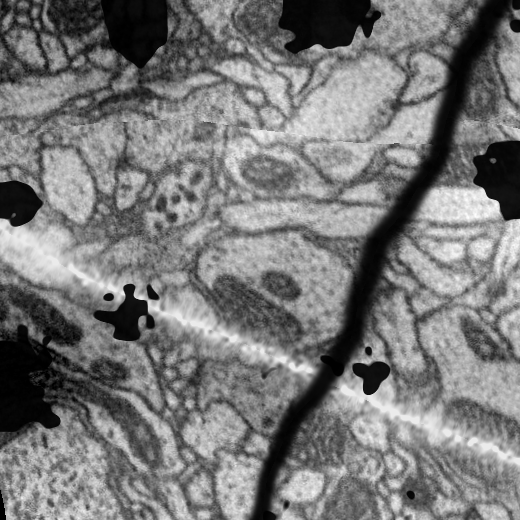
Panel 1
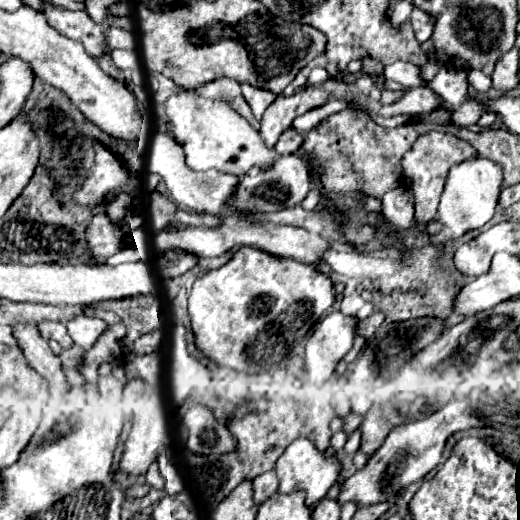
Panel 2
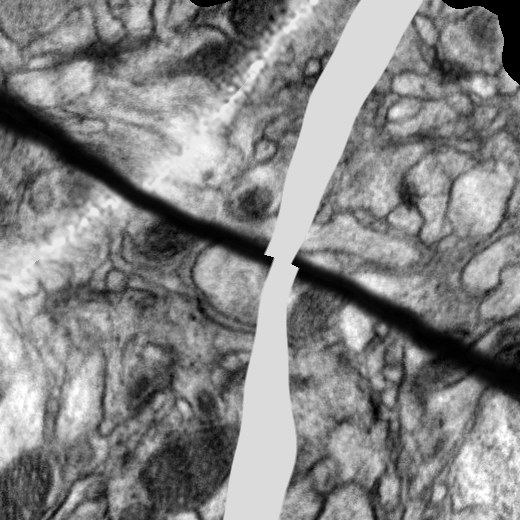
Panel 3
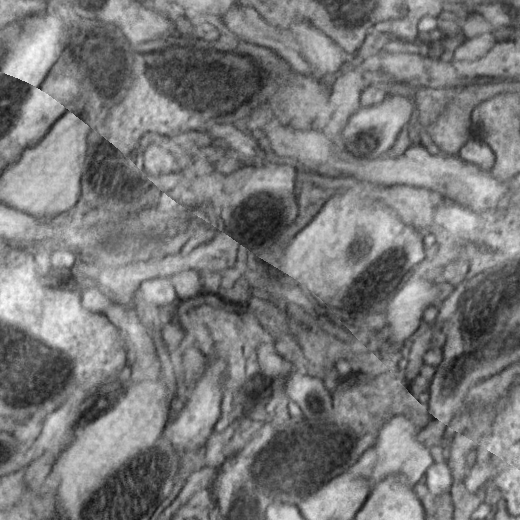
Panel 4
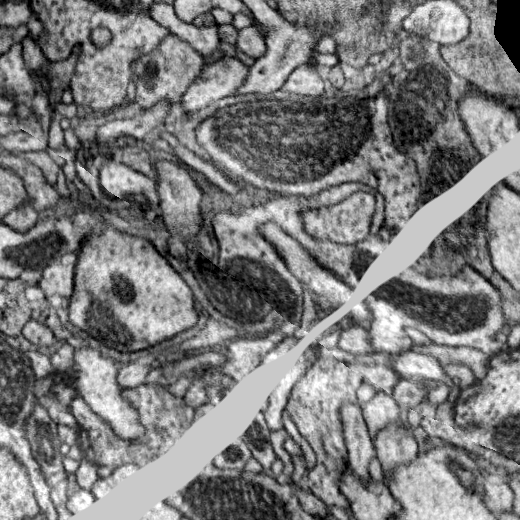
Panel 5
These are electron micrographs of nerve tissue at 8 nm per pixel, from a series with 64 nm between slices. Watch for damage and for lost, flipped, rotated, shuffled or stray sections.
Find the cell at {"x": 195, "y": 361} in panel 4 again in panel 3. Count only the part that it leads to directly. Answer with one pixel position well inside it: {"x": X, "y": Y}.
{"x": 60, "y": 345}

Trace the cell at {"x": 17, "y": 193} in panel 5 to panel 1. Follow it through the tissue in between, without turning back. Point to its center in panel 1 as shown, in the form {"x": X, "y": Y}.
{"x": 98, "y": 136}

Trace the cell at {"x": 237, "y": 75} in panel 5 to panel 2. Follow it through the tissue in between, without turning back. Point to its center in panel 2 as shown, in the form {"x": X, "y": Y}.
{"x": 260, "y": 100}

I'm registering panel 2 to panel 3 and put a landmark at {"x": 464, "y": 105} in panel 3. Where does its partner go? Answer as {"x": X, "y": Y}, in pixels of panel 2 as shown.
{"x": 461, "y": 96}

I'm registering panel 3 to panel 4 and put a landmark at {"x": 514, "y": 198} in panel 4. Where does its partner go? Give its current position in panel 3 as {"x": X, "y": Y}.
{"x": 442, "y": 262}

